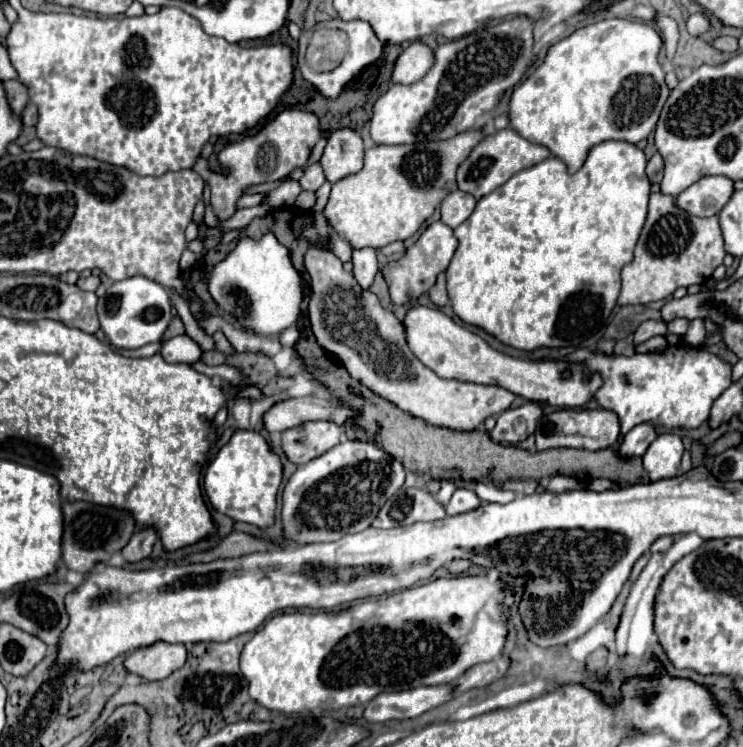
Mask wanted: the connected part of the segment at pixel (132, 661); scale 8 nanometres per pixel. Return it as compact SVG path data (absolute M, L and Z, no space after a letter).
M154 642L152 646L142 646L126 656L124 666L146 680L162 680L186 664L188 652L184 644Z

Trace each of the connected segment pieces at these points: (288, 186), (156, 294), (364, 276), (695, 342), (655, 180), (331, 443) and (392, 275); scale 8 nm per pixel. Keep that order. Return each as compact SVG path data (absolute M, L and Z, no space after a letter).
M290 180L290 182L284 182L278 188L266 192L262 204L272 206L272 208L280 208L280 204L294 204L294 200L298 198L300 192L302 192L300 184L296 180Z
M134 276L128 280L112 282L106 288L106 294L98 298L98 318L100 328L118 350L136 350L150 342L158 342L172 318L170 296L158 282L152 282L144 276Z
M362 248L362 250L354 250L354 278L360 284L362 290L368 290L374 282L378 264L376 264L376 252L372 248Z
M696 318L690 322L688 326L688 332L684 336L684 342L690 344L690 346L700 346L706 338L706 328L704 328L704 320L702 318Z
M654 154L654 156L648 160L648 168L646 168L646 174L648 174L648 178L650 178L652 184L660 184L660 180L662 180L662 170L664 170L662 156L660 156L660 154Z
M306 422L282 432L282 450L290 462L300 466L340 444L342 432L334 422Z
M444 222L430 224L424 230L424 234L418 238L418 242L406 250L402 260L390 262L382 270L384 278L388 280L392 300L396 304L404 304L410 298L418 298L420 294L428 292L430 286L436 282L436 276L448 268L448 264L450 264L450 260L452 260L452 256L456 252L456 246L458 246L458 240L456 240L452 228L448 228Z

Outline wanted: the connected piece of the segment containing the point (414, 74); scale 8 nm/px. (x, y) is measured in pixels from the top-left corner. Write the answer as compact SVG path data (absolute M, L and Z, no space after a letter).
M412 42L396 60L392 82L414 84L434 66L434 50L424 42Z

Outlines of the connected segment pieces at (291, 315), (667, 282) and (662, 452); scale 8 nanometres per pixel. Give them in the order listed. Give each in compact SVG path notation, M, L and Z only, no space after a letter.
M272 232L258 240L244 236L236 240L234 250L220 260L206 278L208 292L218 310L234 318L234 326L258 336L278 338L282 330L294 326L300 318L300 304L304 298L302 278L294 268L288 250Z
M650 194L648 218L634 250L634 260L622 268L622 292L618 304L650 304L674 294L676 288L704 284L726 256L718 216L698 218L680 212L674 196Z
M660 434L644 454L644 468L650 474L650 480L674 478L680 468L684 454L684 444L676 434Z

